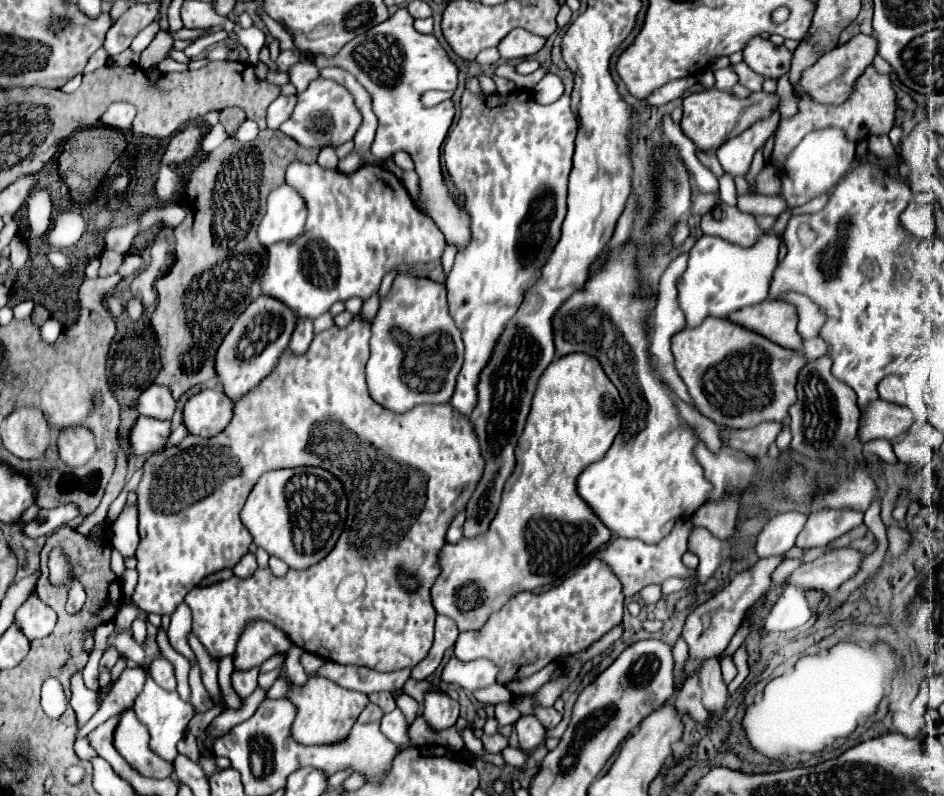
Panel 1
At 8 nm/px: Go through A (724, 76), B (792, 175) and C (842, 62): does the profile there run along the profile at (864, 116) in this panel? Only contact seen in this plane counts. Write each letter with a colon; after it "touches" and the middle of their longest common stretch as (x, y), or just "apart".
A: apart
B: touches (812, 131)
C: touches (830, 103)

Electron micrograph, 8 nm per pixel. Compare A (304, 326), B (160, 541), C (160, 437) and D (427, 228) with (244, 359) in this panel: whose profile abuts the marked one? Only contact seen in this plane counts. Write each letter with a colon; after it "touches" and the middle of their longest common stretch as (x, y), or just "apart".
A: touches (292, 333)
B: touches (262, 379)
C: apart
D: touches (281, 303)

